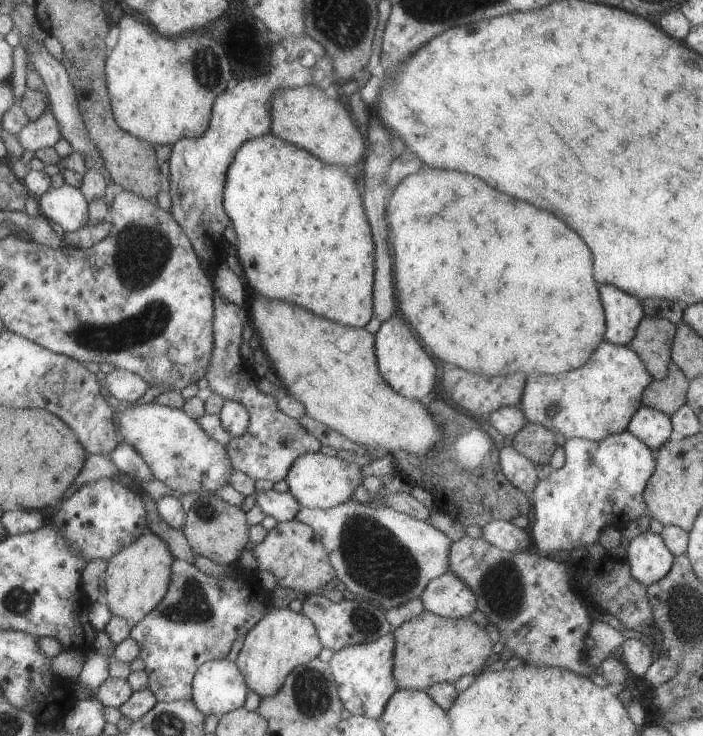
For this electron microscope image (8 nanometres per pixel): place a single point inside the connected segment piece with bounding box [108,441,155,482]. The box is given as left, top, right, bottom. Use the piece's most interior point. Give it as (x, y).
(130, 462)

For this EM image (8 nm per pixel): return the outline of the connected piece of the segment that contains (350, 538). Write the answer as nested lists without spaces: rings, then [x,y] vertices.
[[[350,499],[329,509],[302,507],[294,519],[310,525],[317,532],[328,551],[337,578],[344,582],[347,589],[358,598],[377,602],[385,610],[420,599],[432,579],[450,571],[450,538],[430,523],[394,510],[382,502],[359,503]]]

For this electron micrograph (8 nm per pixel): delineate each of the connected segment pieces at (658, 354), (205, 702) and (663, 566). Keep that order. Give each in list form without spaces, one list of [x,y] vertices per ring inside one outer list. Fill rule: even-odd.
[[[644,317],[628,345],[644,361],[654,379],[666,378],[677,324],[666,319]]]
[[[229,659],[208,661],[196,670],[192,700],[205,716],[217,717],[244,707],[249,691],[239,666]]]
[[[649,531],[632,539],[625,550],[632,576],[646,586],[662,580],[672,568],[675,559],[664,544],[664,539]]]

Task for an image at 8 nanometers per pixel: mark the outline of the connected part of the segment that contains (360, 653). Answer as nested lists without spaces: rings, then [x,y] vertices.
[[[391,631],[374,642],[344,647],[335,652],[329,665],[343,707],[352,715],[380,719],[392,694],[398,689],[393,675],[395,636]]]

